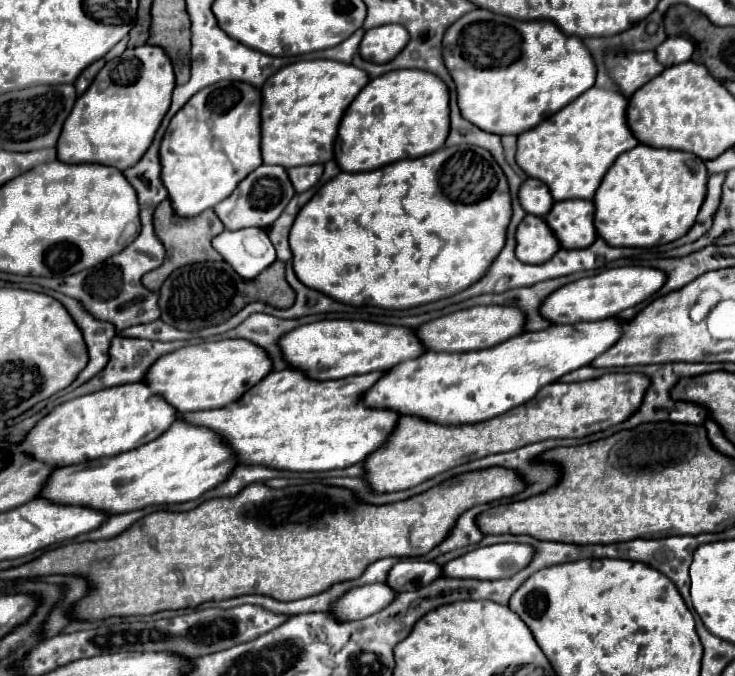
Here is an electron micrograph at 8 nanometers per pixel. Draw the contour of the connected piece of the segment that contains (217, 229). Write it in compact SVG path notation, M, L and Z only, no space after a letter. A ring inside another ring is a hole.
M168 200L160 202L156 206L156 212L154 212L154 232L156 236L160 238L160 242L164 244L166 248L166 260L160 268L148 272L144 278L142 278L142 284L148 288L148 290L154 290L158 292L162 282L180 266L184 264L194 264L194 262L204 262L204 260L222 260L222 256L212 248L212 238L216 238L220 232L224 230L222 222L218 220L218 216L214 214L214 210L204 210L202 214L194 216L194 218L176 218L172 206Z

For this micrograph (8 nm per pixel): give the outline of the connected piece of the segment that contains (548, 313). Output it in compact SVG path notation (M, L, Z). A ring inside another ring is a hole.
M644 266L610 268L600 274L574 280L554 290L550 296L544 298L540 306L540 314L552 324L574 324L574 322L586 322L586 320L612 318L618 312L644 302L648 296L652 296L656 290L662 288L662 282L664 282L662 272L654 268L644 268Z

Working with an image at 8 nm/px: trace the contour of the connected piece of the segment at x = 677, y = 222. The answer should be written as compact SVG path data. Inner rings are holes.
M638 144L634 150L620 154L602 178L592 202L594 202L594 226L596 232L610 244L610 246L636 246L636 248L650 248L656 244L668 244L678 240L690 226L698 214L698 206L702 206L702 198L706 196L706 182L708 172L704 160L694 154L668 150L668 148L652 148L646 144Z

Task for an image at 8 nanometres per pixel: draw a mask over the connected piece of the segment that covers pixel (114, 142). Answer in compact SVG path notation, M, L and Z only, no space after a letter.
M138 46L106 62L90 88L76 100L66 118L56 150L58 160L66 164L96 162L126 170L142 158L170 108L176 86L174 70L166 52L158 46Z

